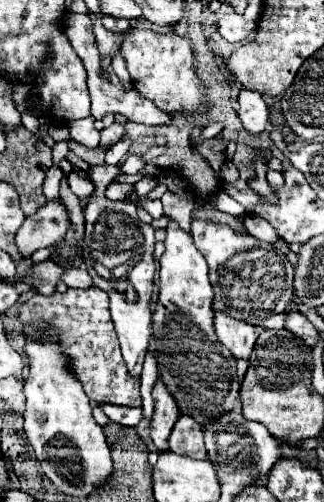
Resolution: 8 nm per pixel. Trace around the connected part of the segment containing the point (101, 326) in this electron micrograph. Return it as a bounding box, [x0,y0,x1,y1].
[17,287,141,407]

